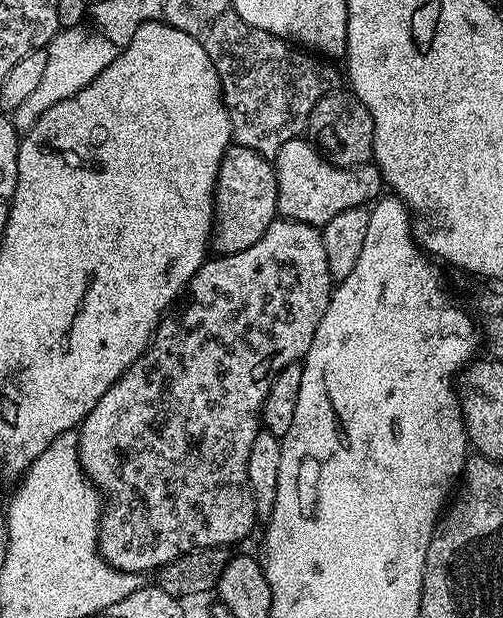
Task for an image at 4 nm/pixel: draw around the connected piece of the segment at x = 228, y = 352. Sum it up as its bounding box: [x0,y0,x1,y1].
[77,219,333,575]

